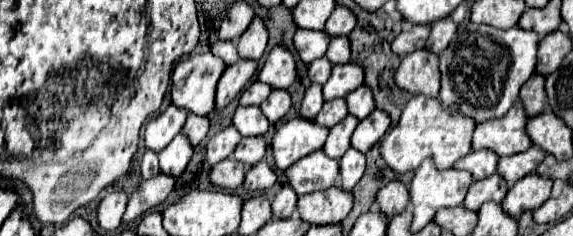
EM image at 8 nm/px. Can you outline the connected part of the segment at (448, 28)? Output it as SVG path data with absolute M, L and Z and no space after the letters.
M452 16L436 20L432 24L432 32L426 48L432 52L442 52L450 44L450 40L456 36L456 32L458 32L458 24L452 20Z

